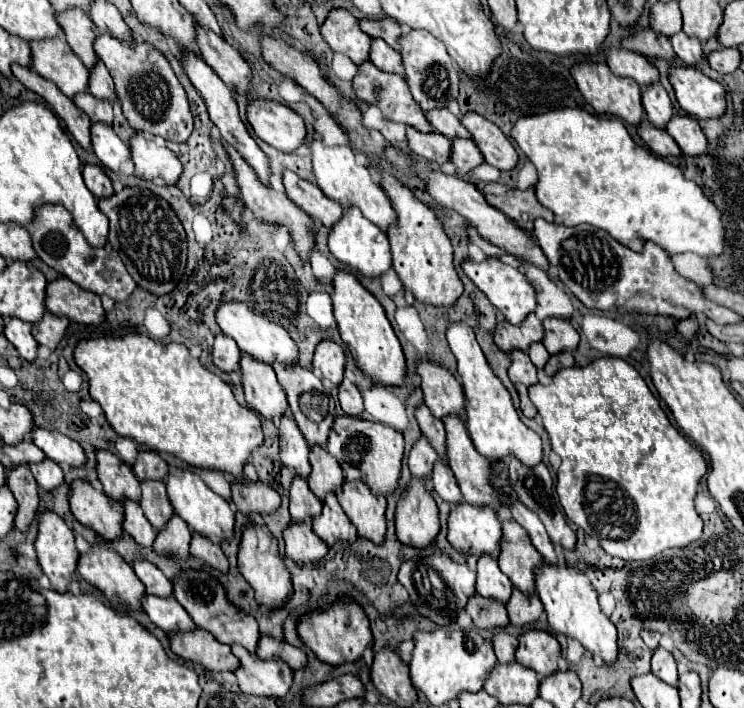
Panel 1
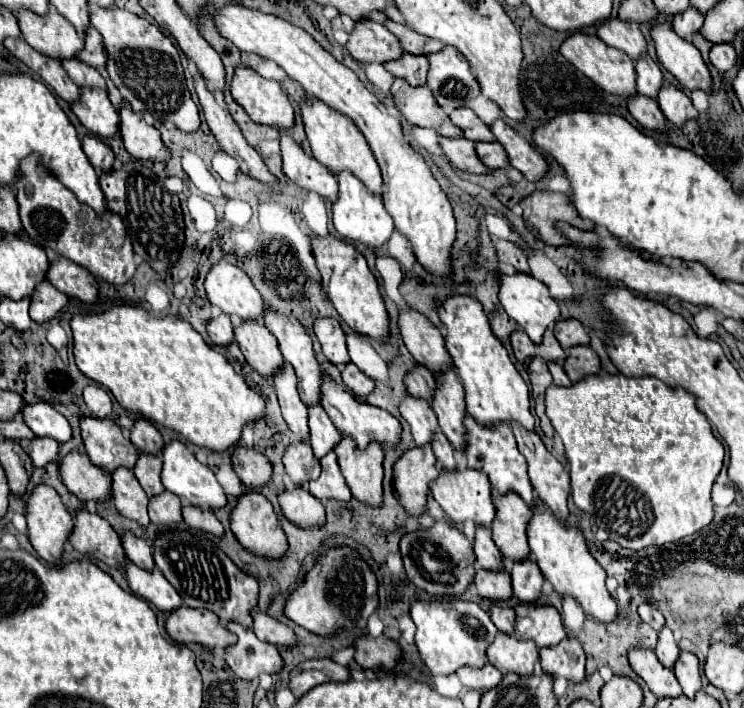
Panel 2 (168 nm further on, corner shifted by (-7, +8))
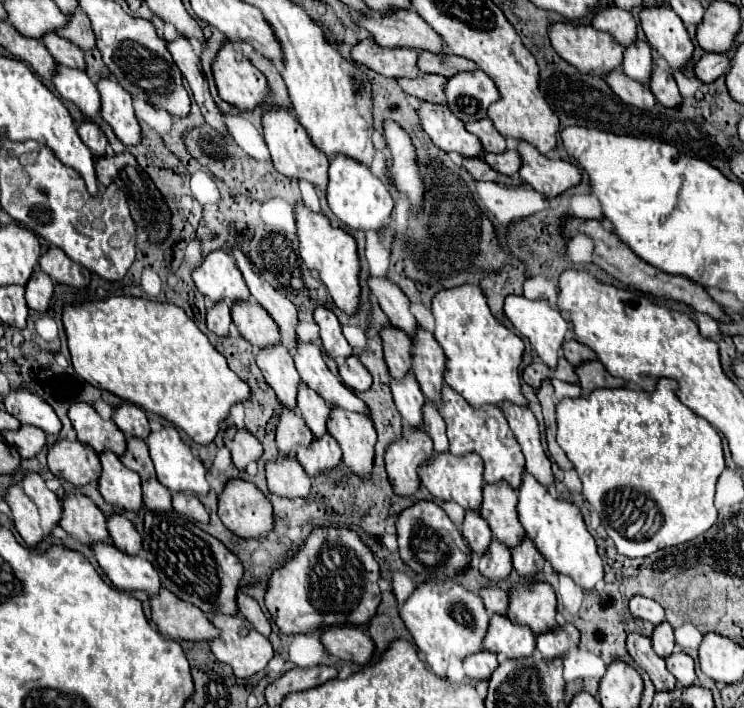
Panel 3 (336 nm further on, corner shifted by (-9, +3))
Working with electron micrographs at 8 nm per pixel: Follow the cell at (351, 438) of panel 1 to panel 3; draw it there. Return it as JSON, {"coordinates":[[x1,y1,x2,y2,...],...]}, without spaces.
{"coordinates":[[296,339,292,359,296,363,302,381,318,395,322,395,330,407,362,411,368,415,366,405,354,395,354,391,350,391,346,385,340,383,336,375,330,373,330,369,324,363,322,351,316,343,304,343,302,339]]}

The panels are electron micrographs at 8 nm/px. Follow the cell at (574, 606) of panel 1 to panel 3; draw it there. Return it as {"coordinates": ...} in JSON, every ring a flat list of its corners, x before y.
{"coordinates":[[528,471,522,473,518,487,518,517,526,535,534,541,538,551,552,563,554,571,570,575,582,589,592,591,600,579,604,579,602,559,596,551,596,541,588,533,580,509,568,499,554,497,550,489,538,483]]}

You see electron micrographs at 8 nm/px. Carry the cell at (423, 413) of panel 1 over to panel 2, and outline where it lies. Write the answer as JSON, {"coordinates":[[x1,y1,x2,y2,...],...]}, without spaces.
{"coordinates":[[420,364,408,374,406,386,408,386,408,392,414,398,420,398,420,400,426,400,426,402,432,402,434,392,436,392,434,376,424,366,420,366]]}

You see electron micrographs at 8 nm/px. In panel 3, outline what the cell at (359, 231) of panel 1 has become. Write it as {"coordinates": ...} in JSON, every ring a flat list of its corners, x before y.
{"coordinates":[[334,155,330,159,330,169,328,169,328,191,326,191,328,205,332,213,346,223,348,227,354,229,382,229,384,219,390,217,392,213,392,197,388,193,388,187,380,177,376,177,364,163,348,157,348,155]]}

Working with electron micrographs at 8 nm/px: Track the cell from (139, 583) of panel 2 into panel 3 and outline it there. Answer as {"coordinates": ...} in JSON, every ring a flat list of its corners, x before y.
{"coordinates":[[92,543,90,549,114,587,122,591,146,591,148,595,160,591,156,569,142,555,128,555,112,543]]}

